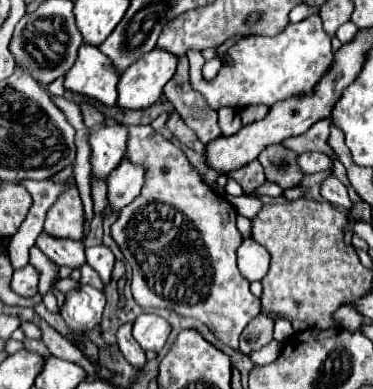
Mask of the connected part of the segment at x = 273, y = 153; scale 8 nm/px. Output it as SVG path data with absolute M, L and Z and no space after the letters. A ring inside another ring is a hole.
M272 144L258 156L258 160L262 162L262 166L266 170L266 180L276 182L284 190L298 186L300 180L304 178L296 164L296 154L294 154L294 160L292 160L292 154L294 152L290 152L288 148L284 148L280 144Z

